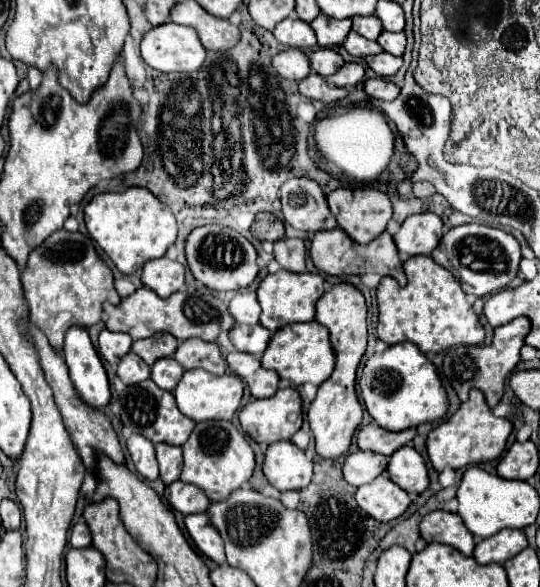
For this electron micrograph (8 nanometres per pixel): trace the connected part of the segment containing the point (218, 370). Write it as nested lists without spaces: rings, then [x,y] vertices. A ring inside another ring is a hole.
[[[186,339],[178,345],[174,359],[184,369],[204,369],[214,375],[224,375],[226,361],[222,359],[222,353],[216,343],[206,343],[202,339]]]

